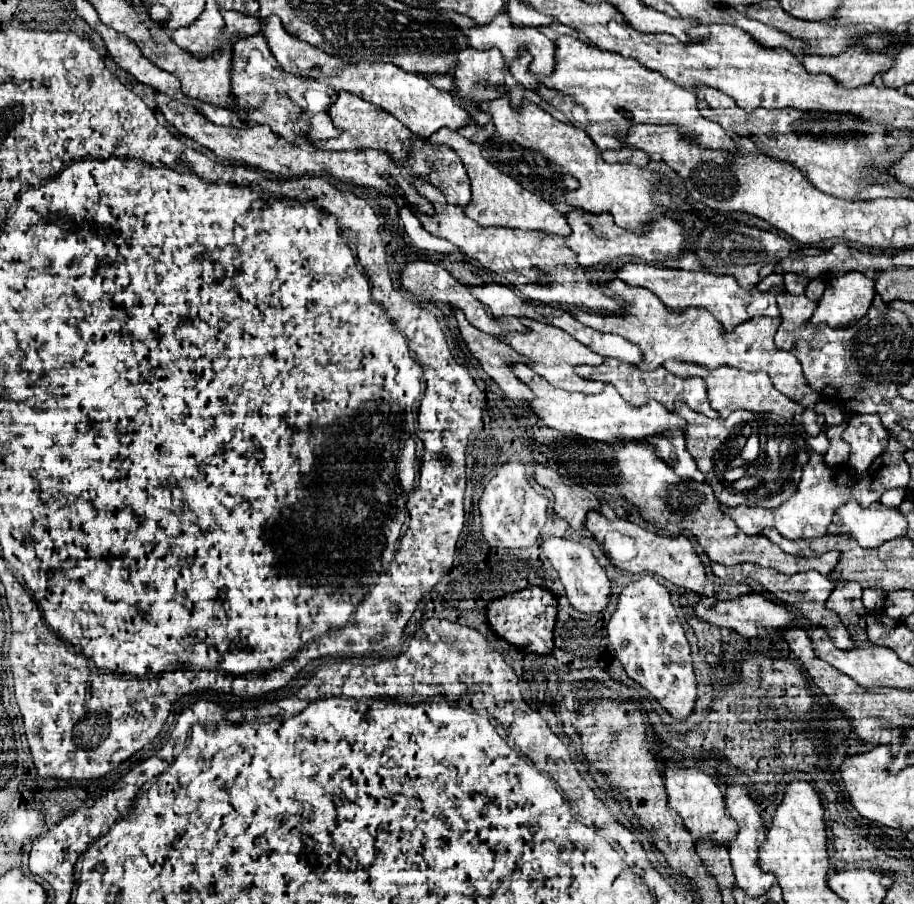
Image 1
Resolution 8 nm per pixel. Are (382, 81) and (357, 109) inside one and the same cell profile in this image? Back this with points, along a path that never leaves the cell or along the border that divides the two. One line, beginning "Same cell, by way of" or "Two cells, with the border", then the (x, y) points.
Two cells, with the border (338, 91), (350, 92), (371, 104), (375, 104), (375, 106), (380, 106), (383, 110), (397, 118), (397, 120), (400, 120), (413, 134), (428, 140)

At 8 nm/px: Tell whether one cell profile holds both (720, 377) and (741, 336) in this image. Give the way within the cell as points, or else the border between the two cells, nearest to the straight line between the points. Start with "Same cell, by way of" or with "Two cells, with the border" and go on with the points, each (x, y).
Two cells, with the border (663, 367), (665, 362), (681, 361), (693, 363), (704, 369), (734, 366), (749, 372), (764, 370), (771, 377), (773, 386), (790, 398)

